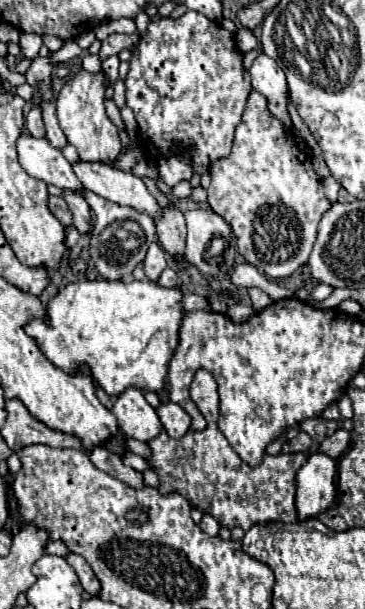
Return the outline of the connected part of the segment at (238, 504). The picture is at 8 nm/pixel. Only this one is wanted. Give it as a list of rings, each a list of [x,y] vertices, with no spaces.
[[[205,369],[195,373],[191,383],[191,399],[195,403],[209,403],[209,427],[203,431],[189,431],[179,441],[171,439],[165,431],[149,441],[151,457],[147,459],[151,469],[159,475],[157,491],[161,495],[181,493],[191,507],[199,509],[203,515],[211,515],[217,519],[221,527],[233,529],[241,527],[249,531],[253,525],[283,521],[295,523],[295,473],[305,465],[309,453],[289,453],[289,455],[265,455],[263,463],[253,469],[241,461],[241,457],[231,449],[227,439],[217,429],[217,413],[219,413],[219,395],[217,383],[213,375]]]

